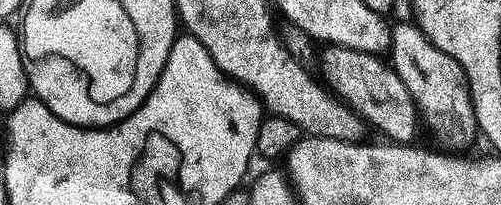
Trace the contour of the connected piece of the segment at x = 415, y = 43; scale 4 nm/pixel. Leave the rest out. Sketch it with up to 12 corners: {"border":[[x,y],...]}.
{"border":[[416,24],[395,25],[392,68],[424,126],[461,151],[478,121],[467,73]]}

